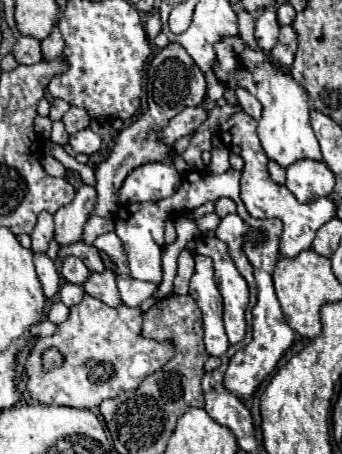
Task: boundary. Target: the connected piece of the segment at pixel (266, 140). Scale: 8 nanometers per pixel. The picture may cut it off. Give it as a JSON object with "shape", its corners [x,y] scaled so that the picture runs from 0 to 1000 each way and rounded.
{"shape":[[[699,79],[670,84],[670,93],[629,97],[629,115],[640,123],[629,167],[670,189],[705,189],[728,198],[769,229],[769,256],[757,264],[751,295],[781,348],[810,357],[822,370],[845,370],[874,352],[939,357],[939,326],[904,273],[904,229],[886,194],[874,194],[874,185],[863,185],[839,159],[804,154],[769,110],[746,115],[722,106]]]}

